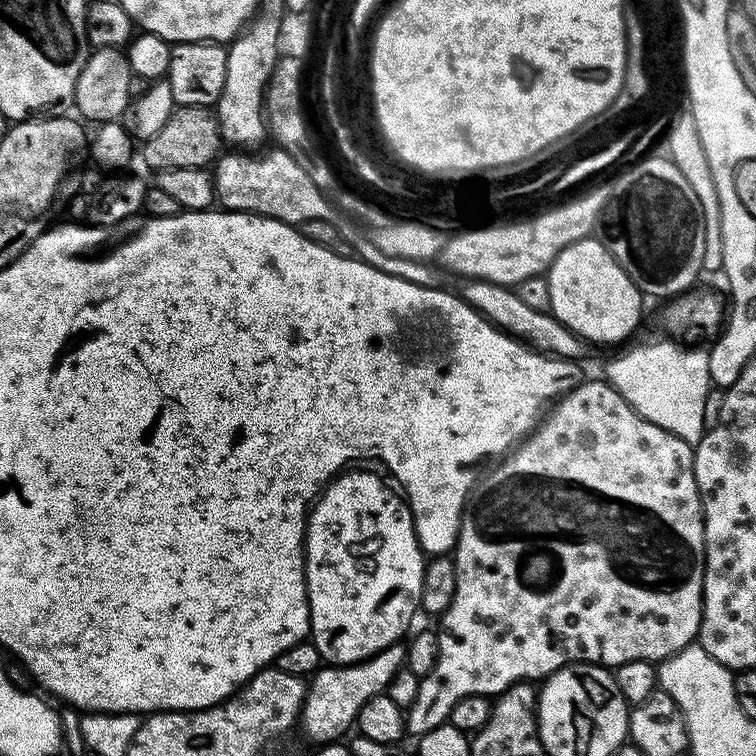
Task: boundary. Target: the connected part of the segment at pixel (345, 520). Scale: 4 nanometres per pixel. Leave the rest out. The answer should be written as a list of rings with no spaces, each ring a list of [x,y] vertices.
[[[345,470],[335,477],[321,491],[318,499],[311,505],[308,518],[306,521],[306,531],[304,534],[304,581],[308,587],[308,609],[310,610],[310,639],[316,648],[319,650],[321,659],[328,664],[334,666],[343,666],[345,664],[359,663],[361,660],[367,660],[376,653],[380,653],[382,650],[389,648],[391,644],[403,641],[405,639],[404,631],[412,624],[412,619],[415,618],[416,612],[418,616],[418,609],[420,608],[420,595],[422,594],[422,578],[424,577],[424,565],[426,563],[426,554],[420,549],[420,543],[416,537],[416,531],[414,530],[414,522],[412,521],[412,511],[408,508],[408,501],[404,499],[403,495],[383,475],[375,476],[372,472],[352,472],[356,470]]]

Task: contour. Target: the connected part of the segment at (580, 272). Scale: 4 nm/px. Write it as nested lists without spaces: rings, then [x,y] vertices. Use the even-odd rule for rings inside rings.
[[[585,238],[566,246],[549,266],[546,279],[550,286],[550,311],[575,336],[592,344],[620,344],[640,324],[640,311],[646,303],[640,287],[628,276],[627,270],[610,254],[599,239]]]

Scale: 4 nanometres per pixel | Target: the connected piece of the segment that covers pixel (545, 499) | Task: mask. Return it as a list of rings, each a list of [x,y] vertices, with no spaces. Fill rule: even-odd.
[[[588,378],[572,392],[564,392],[547,409],[540,423],[500,462],[477,486],[460,517],[460,533],[456,535],[454,549],[458,582],[450,606],[438,618],[438,662],[434,670],[421,679],[418,698],[414,698],[406,710],[409,737],[419,738],[445,723],[458,701],[467,696],[495,698],[511,684],[540,682],[567,664],[577,662],[598,664],[609,670],[635,660],[659,662],[693,643],[700,635],[704,613],[704,514],[694,478],[693,445],[639,416],[607,379]]]

